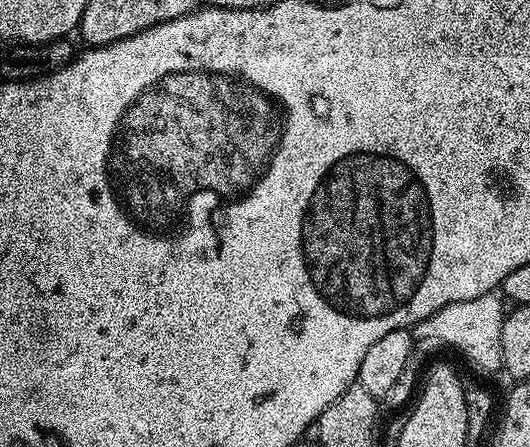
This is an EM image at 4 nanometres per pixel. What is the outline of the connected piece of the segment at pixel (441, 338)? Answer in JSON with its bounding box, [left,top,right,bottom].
[412,294,505,371]

